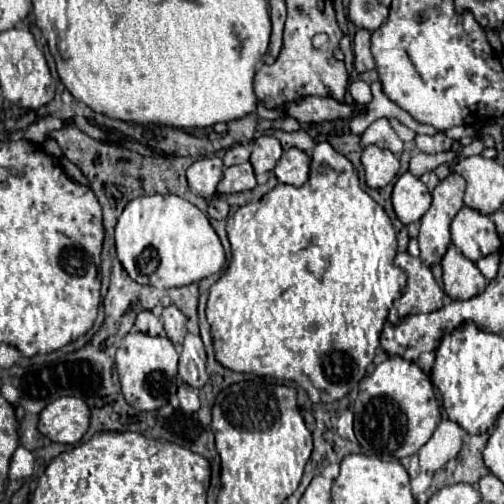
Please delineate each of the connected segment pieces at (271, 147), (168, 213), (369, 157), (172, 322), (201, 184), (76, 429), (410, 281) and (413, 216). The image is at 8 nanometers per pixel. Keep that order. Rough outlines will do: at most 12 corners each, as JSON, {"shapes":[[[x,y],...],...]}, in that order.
{"shapes":[[[275,136],[253,142],[255,174],[271,172],[283,150]],[[175,194],[129,202],[115,226],[127,274],[177,288],[217,274],[209,218]],[[379,146],[361,154],[365,184],[383,188],[395,180],[399,160]],[[177,306],[163,310],[161,320],[169,340],[181,344],[187,334]],[[205,156],[187,170],[189,190],[209,198],[223,176],[223,162]],[[75,396],[51,402],[39,432],[77,444],[89,428],[89,406]],[[403,252],[395,264],[407,274],[399,318],[443,306],[443,288],[419,258]],[[405,172],[393,186],[391,202],[407,226],[429,210],[431,194]]]}

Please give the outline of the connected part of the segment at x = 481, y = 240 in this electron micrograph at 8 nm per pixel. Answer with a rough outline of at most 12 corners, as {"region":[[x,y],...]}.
{"region":[[463,206],[451,240],[473,262],[501,248],[493,220]]}

